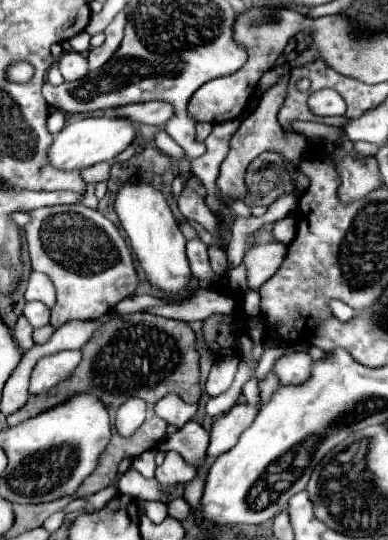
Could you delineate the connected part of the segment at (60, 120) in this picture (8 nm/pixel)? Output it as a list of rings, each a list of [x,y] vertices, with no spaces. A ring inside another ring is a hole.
[[[56,109],[50,117],[48,117],[48,129],[56,135],[56,133],[60,133],[60,129],[66,125],[66,113],[64,111],[60,111],[60,109]]]

